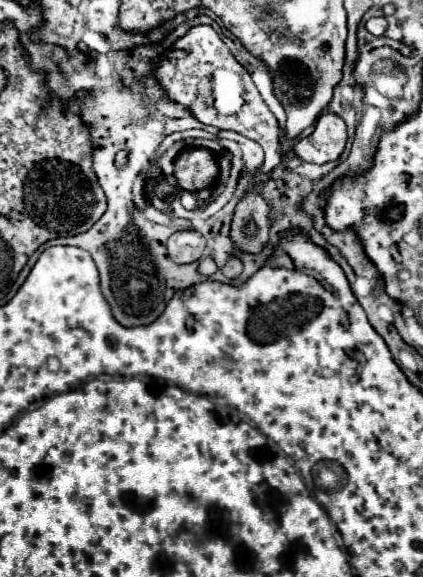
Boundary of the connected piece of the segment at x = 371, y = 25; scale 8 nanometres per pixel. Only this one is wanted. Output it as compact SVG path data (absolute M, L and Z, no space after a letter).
M374 17L374 19L366 21L366 29L376 37L380 37L386 31L386 27L388 27L388 23L386 23L384 17Z

